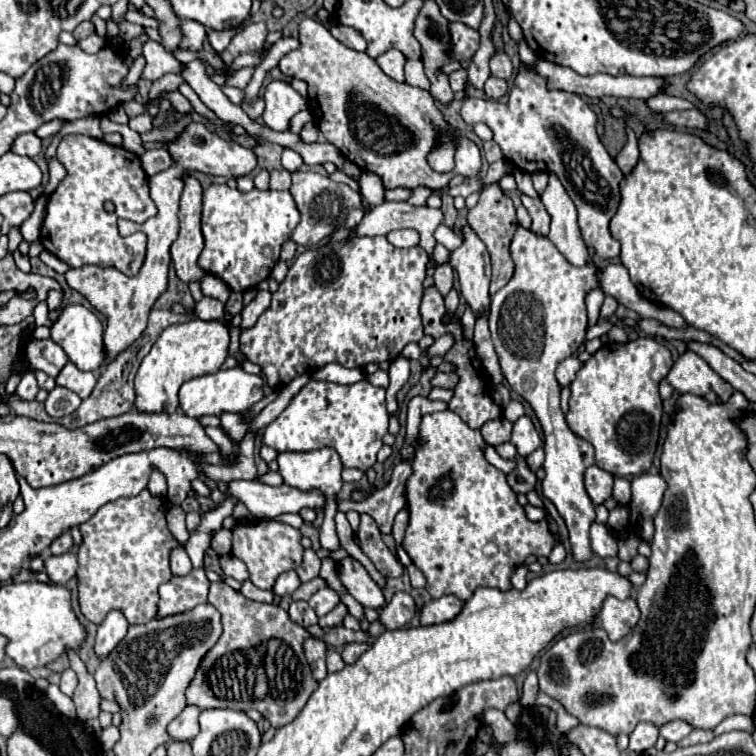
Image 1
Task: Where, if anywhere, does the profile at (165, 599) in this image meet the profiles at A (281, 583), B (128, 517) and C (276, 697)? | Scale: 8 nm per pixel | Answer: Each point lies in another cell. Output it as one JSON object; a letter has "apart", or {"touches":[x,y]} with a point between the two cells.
{"A":"apart","B":{"touches":[157,593]},"C":{"touches":[208,592]}}

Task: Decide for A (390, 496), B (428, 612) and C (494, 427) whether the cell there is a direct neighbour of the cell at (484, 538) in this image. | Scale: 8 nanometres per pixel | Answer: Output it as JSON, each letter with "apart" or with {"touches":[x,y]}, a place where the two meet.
{"A":{"touches":[405,483]},"B":{"touches":[450,594]},"C":{"touches":[483,437]}}

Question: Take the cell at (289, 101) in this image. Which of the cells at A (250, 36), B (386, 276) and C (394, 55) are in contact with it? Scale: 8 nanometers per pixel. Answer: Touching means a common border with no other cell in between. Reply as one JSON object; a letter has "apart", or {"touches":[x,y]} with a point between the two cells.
{"A":"apart","B":"apart","C":"apart"}

